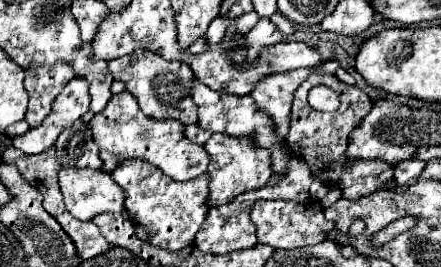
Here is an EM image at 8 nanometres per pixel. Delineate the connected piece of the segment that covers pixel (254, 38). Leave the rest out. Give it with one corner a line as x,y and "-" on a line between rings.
260,19
256,23
256,27
250,33
246,33
246,49
242,49
242,51
236,49
232,53
232,61
234,63
242,63
244,59
254,61
256,53
264,45
272,45
272,43
280,43
280,41
284,41
284,35
274,27
274,23
270,19

